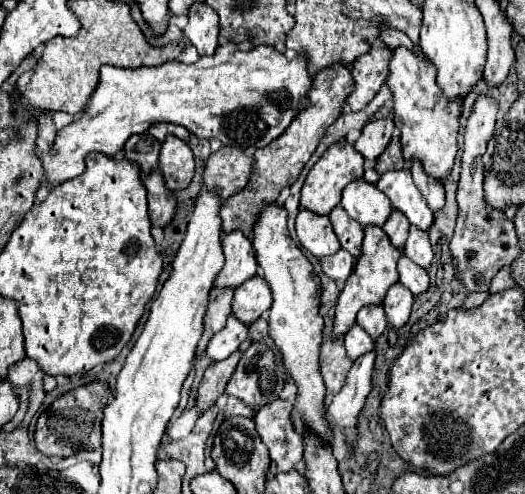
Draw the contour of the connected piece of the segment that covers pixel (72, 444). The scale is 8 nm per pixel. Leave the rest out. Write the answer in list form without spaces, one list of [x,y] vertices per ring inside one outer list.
[[[89,382],[75,390],[69,390],[61,398],[57,398],[37,420],[35,444],[37,450],[45,456],[61,456],[67,458],[79,450],[101,448],[101,420],[103,410],[113,402],[113,392],[107,382]]]

